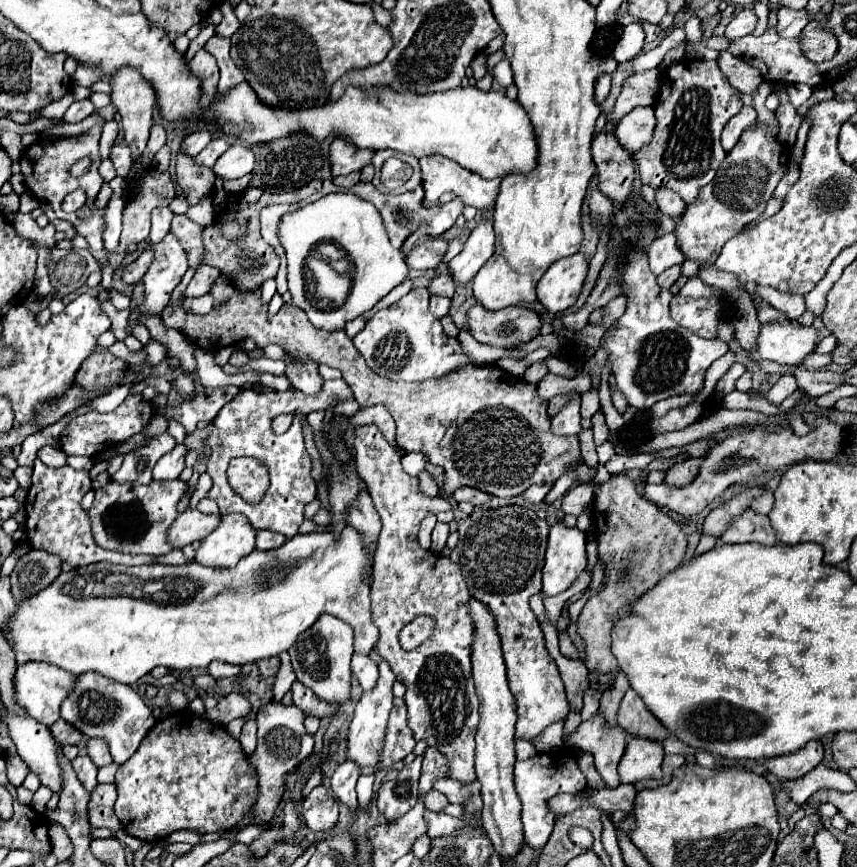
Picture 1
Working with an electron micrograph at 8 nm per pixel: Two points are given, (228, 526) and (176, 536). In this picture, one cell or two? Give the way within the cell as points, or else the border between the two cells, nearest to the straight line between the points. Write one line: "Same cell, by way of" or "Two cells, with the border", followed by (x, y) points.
Two cells, with the border (200, 541), (201, 539), (207, 538), (207, 535), (210, 535), (215, 530), (215, 527), (219, 524), (221, 515)

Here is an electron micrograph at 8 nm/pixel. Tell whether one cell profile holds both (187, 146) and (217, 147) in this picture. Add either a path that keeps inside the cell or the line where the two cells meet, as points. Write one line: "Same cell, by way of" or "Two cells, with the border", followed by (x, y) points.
Two cells, with the border (194, 158), (197, 157), (197, 155), (199, 155), (199, 153), (201, 153), (203, 149), (205, 149), (205, 147), (212, 141), (213, 138)

